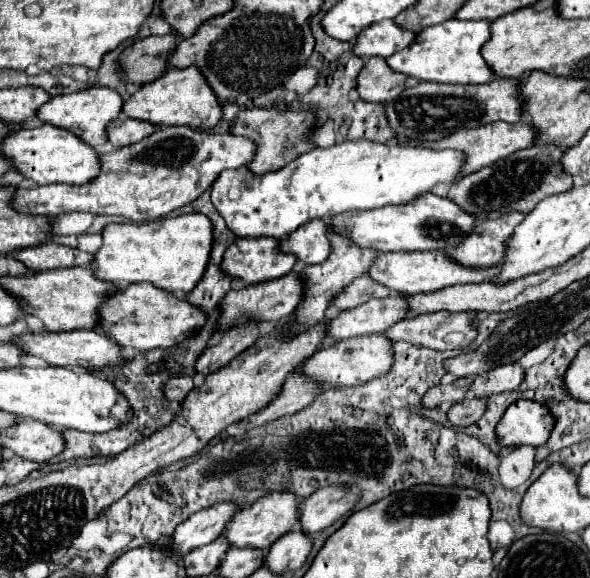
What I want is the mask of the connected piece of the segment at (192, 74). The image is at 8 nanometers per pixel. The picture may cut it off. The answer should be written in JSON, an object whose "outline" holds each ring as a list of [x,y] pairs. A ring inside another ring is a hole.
{"outline":[[[168,68],[160,78],[132,94],[122,106],[122,112],[128,118],[144,120],[154,126],[190,126],[194,130],[210,130],[222,118],[222,108],[198,68]]]}

